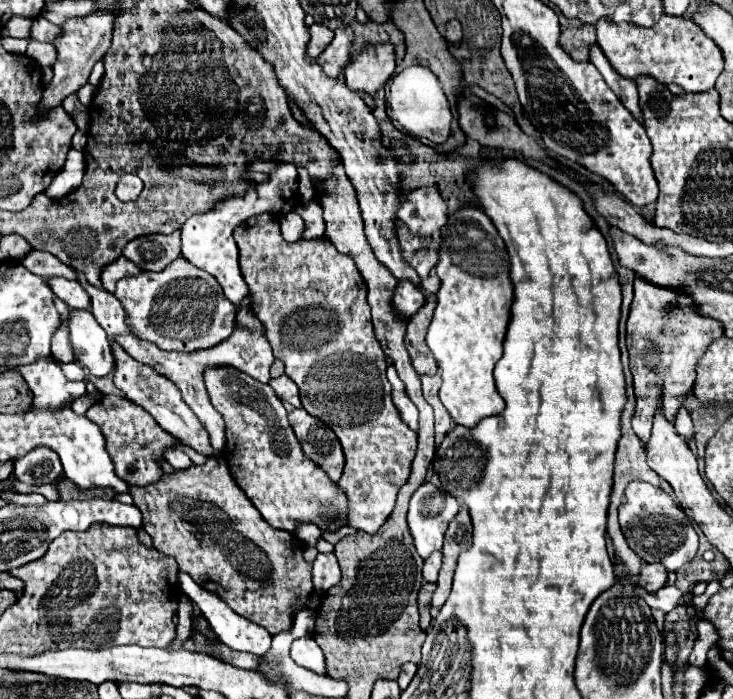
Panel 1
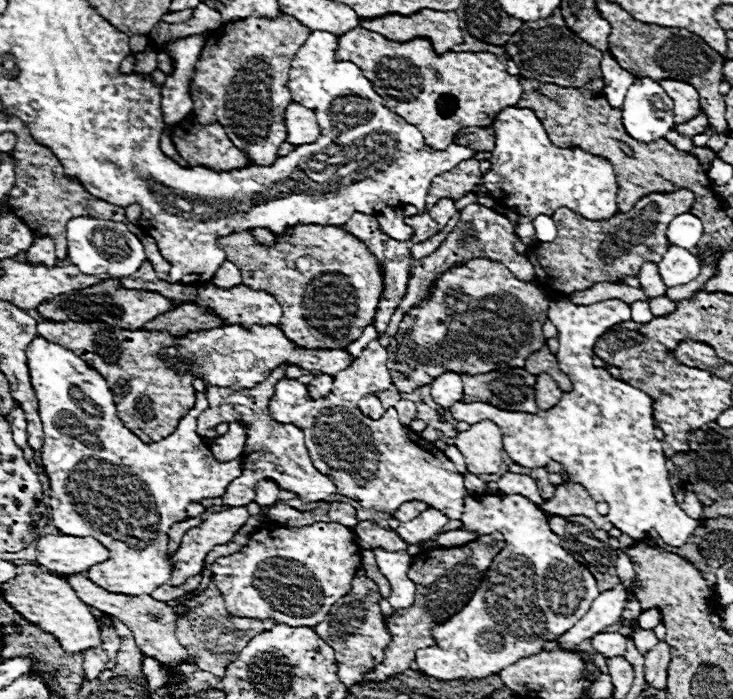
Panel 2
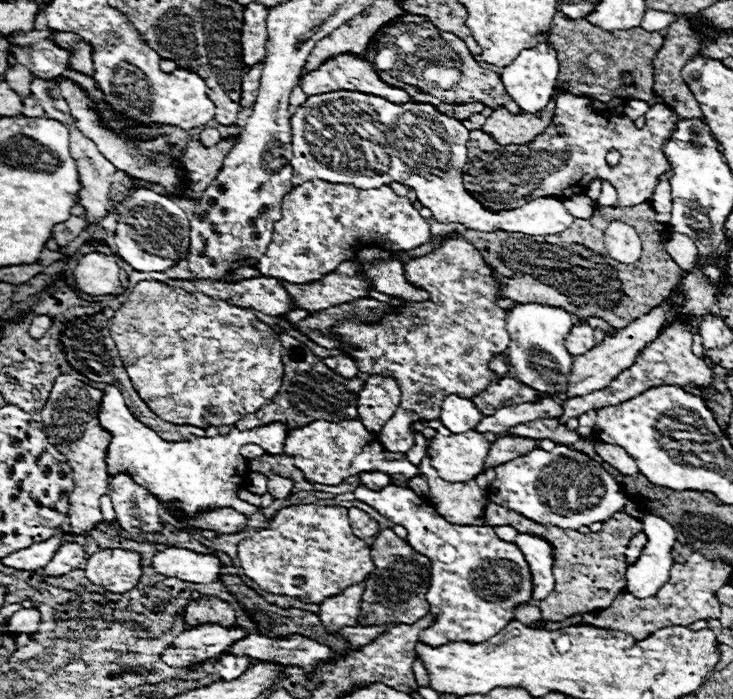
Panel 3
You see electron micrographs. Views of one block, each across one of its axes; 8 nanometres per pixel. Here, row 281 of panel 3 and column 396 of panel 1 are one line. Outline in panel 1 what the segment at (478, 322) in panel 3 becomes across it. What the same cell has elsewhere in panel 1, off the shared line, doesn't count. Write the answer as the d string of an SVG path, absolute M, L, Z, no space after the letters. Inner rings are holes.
M256 216L252 220L246 220L244 224L240 224L236 230L234 230L234 240L240 248L240 268L242 268L242 276L250 288L250 296L252 296L252 312L256 312L256 318L262 320L262 324L266 326L266 338L274 350L274 356L280 358L286 366L286 374L298 384L300 388L300 400L302 400L302 406L310 412L310 416L316 416L318 420L322 420L324 424L328 424L334 434L338 436L342 448L344 448L344 454L346 454L346 466L344 466L344 474L338 482L338 488L346 494L348 498L348 516L346 516L346 522L348 526L352 528L358 528L358 530L364 530L364 532L376 532L384 520L390 516L392 508L394 508L394 502L396 502L396 494L398 490L402 488L402 484L408 480L410 476L410 466L412 466L412 460L416 456L416 442L418 442L418 434L412 432L404 420L400 418L400 412L396 410L392 398L390 398L390 382L386 380L386 354L382 352L378 340L374 338L374 330L372 330L372 322L370 322L370 308L368 308L368 302L366 302L366 284L364 284L364 278L362 274L358 272L352 256L348 254L340 254L336 252L334 244L322 236L322 238L314 238L314 240L298 240L298 242L286 242L282 238L282 232L280 232L280 222L276 216Z

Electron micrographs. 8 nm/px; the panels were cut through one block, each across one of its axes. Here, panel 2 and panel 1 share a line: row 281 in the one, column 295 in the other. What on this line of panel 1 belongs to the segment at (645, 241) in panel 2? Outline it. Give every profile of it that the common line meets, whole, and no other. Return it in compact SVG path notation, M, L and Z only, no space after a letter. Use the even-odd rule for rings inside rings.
M210 456L202 466L178 470L174 476L164 476L156 484L130 488L134 504L142 510L144 530L152 536L154 548L166 556L174 556L180 572L192 576L198 586L218 586L212 592L226 602L236 614L264 626L272 636L294 626L294 616L306 608L312 586L312 564L304 560L304 544L294 534L270 528L254 504L234 482L224 456Z

